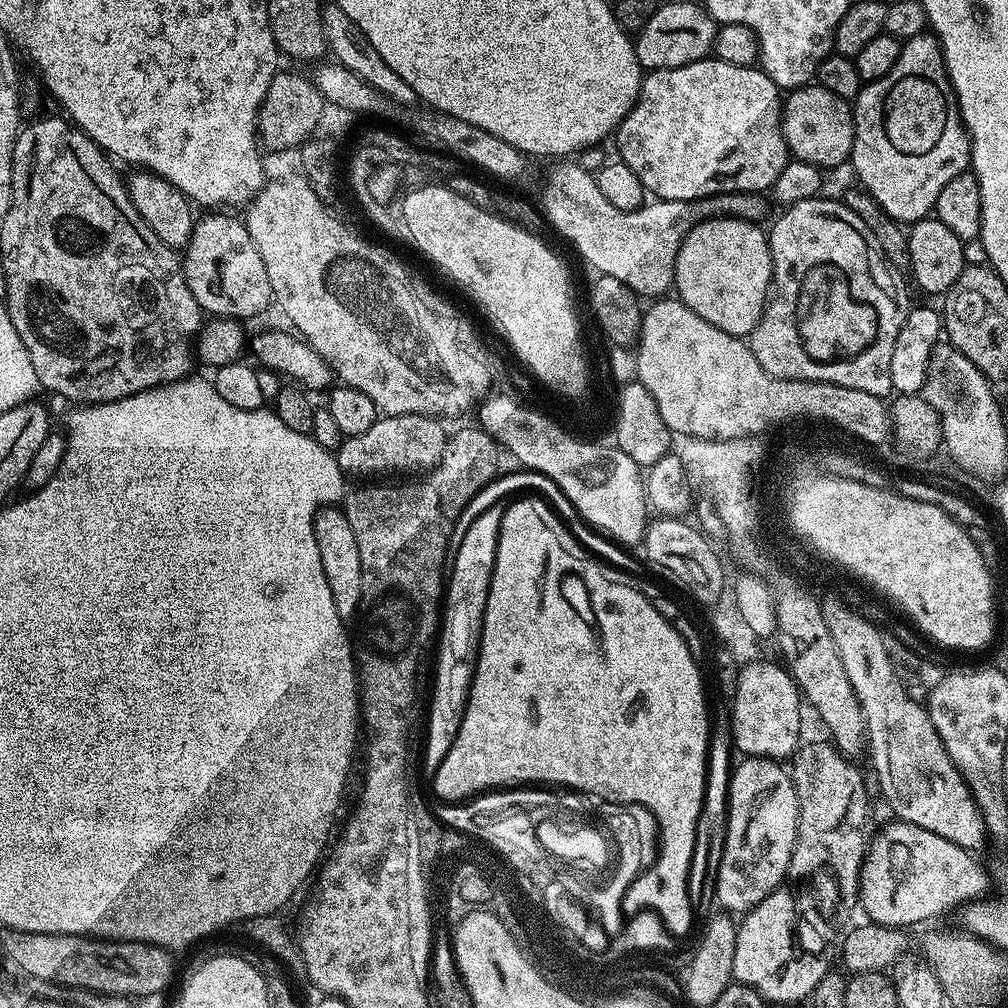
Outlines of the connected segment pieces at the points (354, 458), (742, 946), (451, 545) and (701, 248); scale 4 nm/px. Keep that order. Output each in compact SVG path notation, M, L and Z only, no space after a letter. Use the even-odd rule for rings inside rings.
M381 415L366 430L366 434L349 436L334 455L338 466L345 474L352 472L360 476L363 472L408 472L404 474L424 474L427 470L435 469L442 458L442 450L446 446L448 436L441 421L434 416L405 416Z
M785 890L772 892L758 906L743 913L736 930L732 979L750 986L769 1005L807 1001L830 968L820 956L796 949L796 904Z
M519 470L514 474L502 474L498 476L491 483L487 484L482 491L477 494L470 503L467 504L466 510L462 512L460 516L455 517L453 524L451 525L448 542L447 542L447 554L446 558L443 559L443 572L448 576L454 566L455 558L457 556L458 548L460 548L462 541L470 528L471 524L474 523L474 520L480 516L480 514L486 512L491 508L495 503L501 502L508 497L517 495L518 490L528 490L534 488L540 490L540 493L548 502L549 505L553 508L553 511L556 512L558 516L570 526L570 531L573 537L585 548L587 548L591 553L594 553L597 557L604 559L607 563L611 564L613 567L626 571L628 569L634 570L637 568L637 562L630 558L625 552L627 552L623 547L620 547L615 541L608 539L605 535L594 531L585 521L579 519L579 512L570 502L566 494L562 493L562 490L552 479L546 478L544 475L539 472L534 472L531 470Z
M708 218L691 229L680 243L676 259L675 291L694 314L731 336L751 337L760 325L774 288L769 233L737 218Z

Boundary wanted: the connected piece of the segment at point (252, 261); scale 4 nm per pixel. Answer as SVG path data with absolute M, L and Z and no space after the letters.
M208 214L205 220L197 219L196 229L182 256L184 277L205 313L247 322L251 316L260 316L268 307L273 307L270 274L266 274L262 254L258 254L258 246L254 246L247 227L226 216L229 215Z

